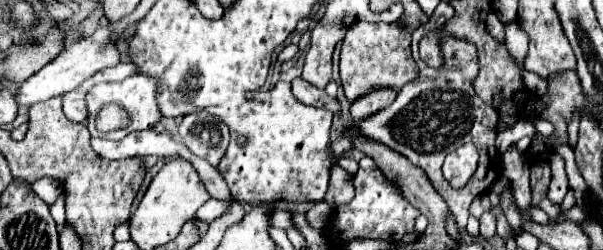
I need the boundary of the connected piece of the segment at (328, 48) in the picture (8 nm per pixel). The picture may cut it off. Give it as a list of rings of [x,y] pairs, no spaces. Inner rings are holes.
[[[318,24],[312,30],[310,50],[306,54],[302,78],[324,90],[332,78],[332,52],[338,40],[342,40],[346,28],[342,24]]]

